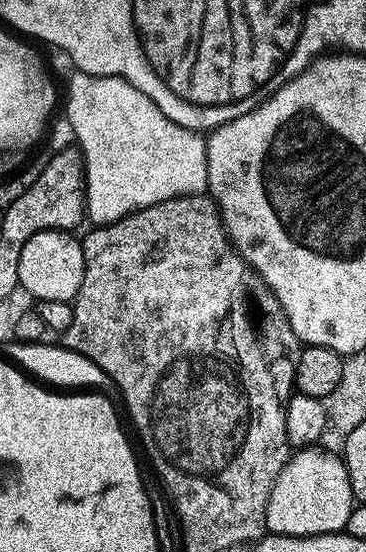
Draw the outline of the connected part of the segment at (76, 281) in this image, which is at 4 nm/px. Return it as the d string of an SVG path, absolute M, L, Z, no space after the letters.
M46 229L21 247L21 259L17 263L19 289L40 301L74 302L85 275L83 243L78 236L61 229Z

